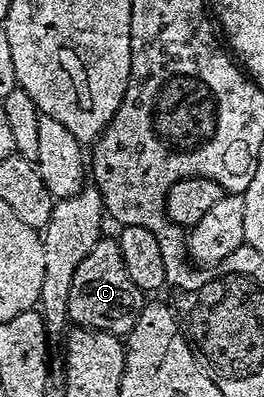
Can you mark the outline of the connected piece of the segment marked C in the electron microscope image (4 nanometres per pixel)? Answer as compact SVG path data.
M116 239L98 240L91 254L87 254L87 258L83 258L75 270L75 278L69 287L69 320L84 330L109 332L115 338L125 338L135 326L146 303L139 286L135 286L135 282L131 282L131 274L127 274Z

